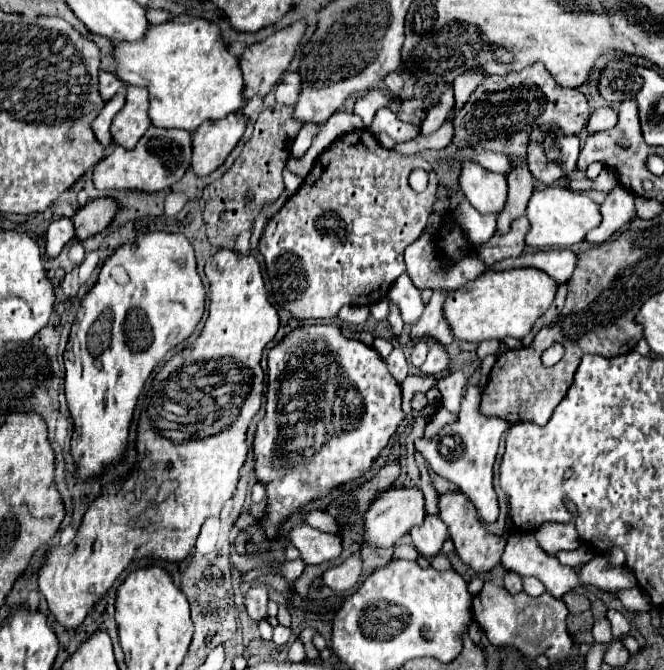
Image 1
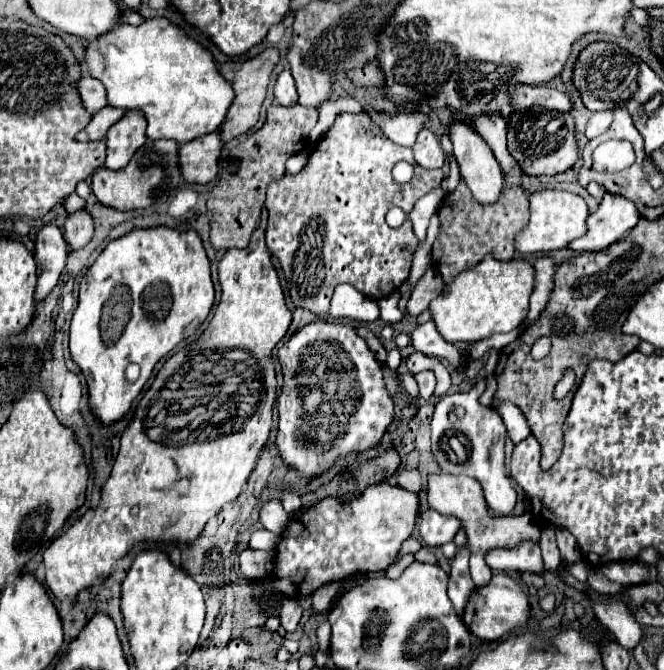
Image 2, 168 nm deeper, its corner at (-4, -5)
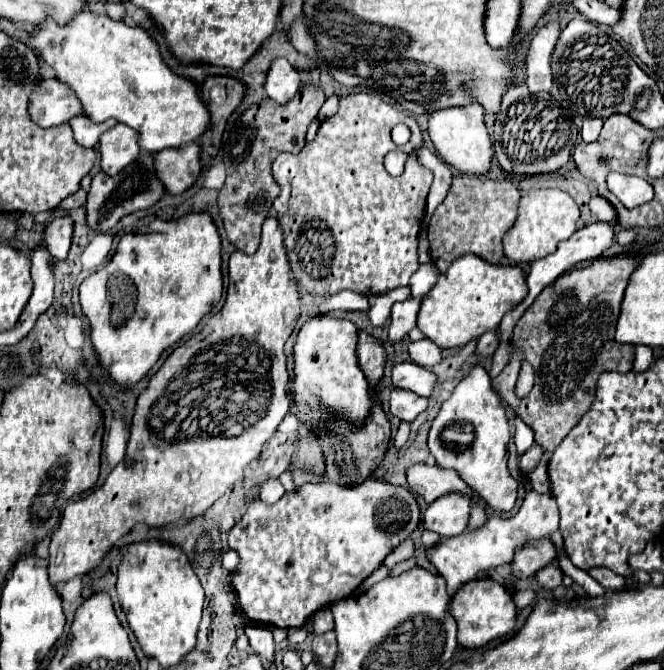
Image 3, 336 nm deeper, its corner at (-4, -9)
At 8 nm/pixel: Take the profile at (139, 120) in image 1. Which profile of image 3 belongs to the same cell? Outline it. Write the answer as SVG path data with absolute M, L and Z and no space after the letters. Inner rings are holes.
M121 123L105 131L99 139L99 153L101 153L101 171L111 177L117 175L139 155L135 131L123 127Z

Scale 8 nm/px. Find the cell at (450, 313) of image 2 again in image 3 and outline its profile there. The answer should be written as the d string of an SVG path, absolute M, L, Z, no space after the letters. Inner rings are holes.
M461 255L421 299L417 327L441 349L463 347L487 331L497 331L503 315L527 295L525 273L517 265L489 265L475 255Z

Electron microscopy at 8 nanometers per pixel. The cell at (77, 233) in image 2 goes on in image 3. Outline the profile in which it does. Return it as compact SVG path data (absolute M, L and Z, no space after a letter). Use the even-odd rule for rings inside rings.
M57 217L45 225L43 231L43 245L55 261L67 259L73 235L73 221L71 217Z

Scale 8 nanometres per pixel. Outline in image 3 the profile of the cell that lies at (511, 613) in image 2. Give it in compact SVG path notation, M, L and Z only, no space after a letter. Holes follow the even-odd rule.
M489 577L487 579L473 579L471 583L465 583L451 597L447 611L457 621L457 629L459 629L457 641L459 641L459 645L463 645L467 649L483 647L491 639L499 639L499 637L509 635L515 627L515 615L517 615L511 591L507 591L507 587L503 583L497 583Z

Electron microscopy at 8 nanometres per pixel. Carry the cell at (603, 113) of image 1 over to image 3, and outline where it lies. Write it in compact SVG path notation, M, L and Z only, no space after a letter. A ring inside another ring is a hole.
M583 119L583 125L581 128L581 137L585 143L591 143L599 137L599 131L601 131L603 126L602 119Z

